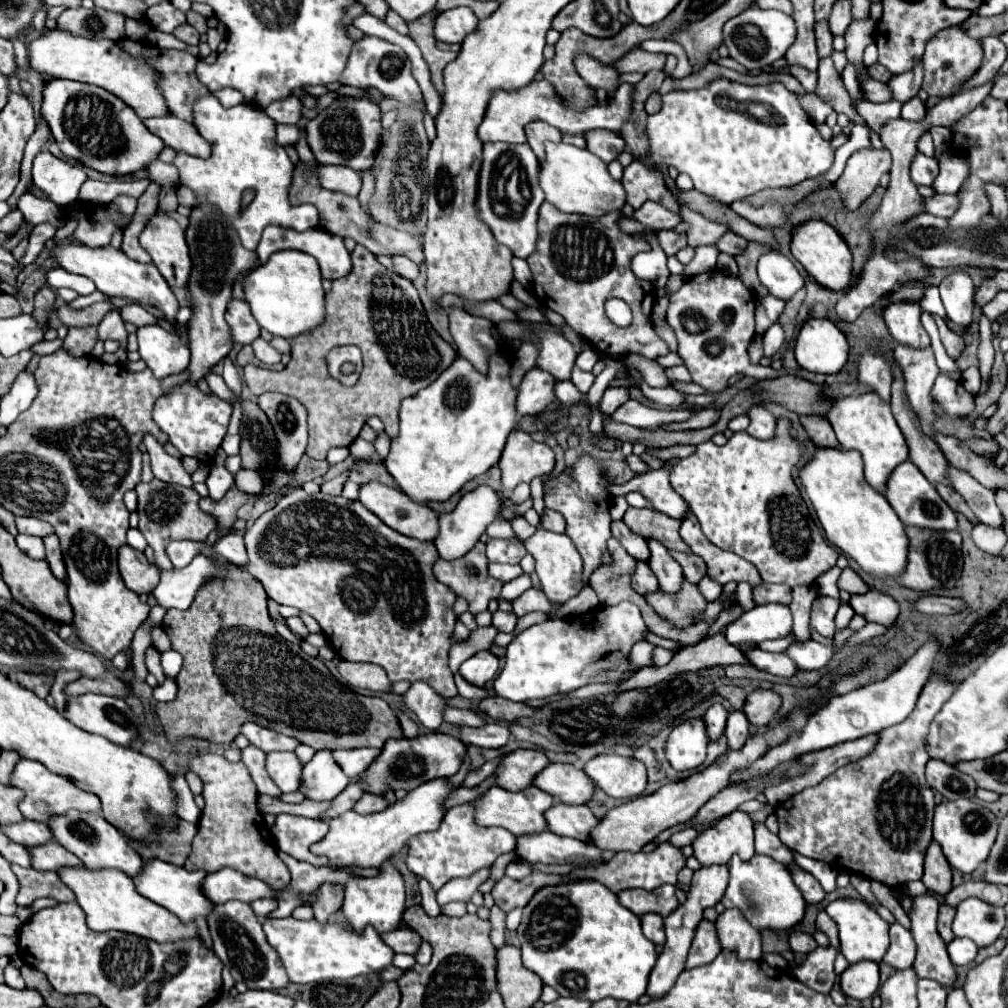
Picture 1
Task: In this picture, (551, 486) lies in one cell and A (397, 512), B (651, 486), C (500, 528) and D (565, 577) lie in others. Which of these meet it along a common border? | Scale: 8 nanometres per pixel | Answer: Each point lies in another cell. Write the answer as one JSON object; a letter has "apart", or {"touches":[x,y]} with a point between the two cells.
{"A":"apart","B":{"touches":[608,490]},"C":"apart","D":{"touches":[578,554]}}

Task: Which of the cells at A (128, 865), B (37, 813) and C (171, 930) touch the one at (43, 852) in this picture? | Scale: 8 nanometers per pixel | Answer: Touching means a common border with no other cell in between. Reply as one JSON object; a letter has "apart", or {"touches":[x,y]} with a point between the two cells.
{"A":{"touches":[70,851]},"B":"apart","C":{"touches":[69,867]}}

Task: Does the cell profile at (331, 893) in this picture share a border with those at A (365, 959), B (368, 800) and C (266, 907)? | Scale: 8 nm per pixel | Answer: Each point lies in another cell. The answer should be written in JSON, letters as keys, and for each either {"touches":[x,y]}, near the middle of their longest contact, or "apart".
{"A":{"touches":[320,922]},"B":"apart","C":"apart"}

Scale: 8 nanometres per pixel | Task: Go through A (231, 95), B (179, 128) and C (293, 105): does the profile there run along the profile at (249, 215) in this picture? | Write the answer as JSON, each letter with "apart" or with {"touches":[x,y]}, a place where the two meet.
{"A":{"touches":[223,104]},"B":{"touches":[205,139]},"C":{"touches":[270,117]}}

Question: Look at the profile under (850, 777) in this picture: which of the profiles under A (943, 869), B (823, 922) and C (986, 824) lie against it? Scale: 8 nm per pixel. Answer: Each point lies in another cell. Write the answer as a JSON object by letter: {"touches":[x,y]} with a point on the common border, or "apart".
{"A":{"touches":[923,859]},"B":"apart","C":{"touches":[932,822]}}

